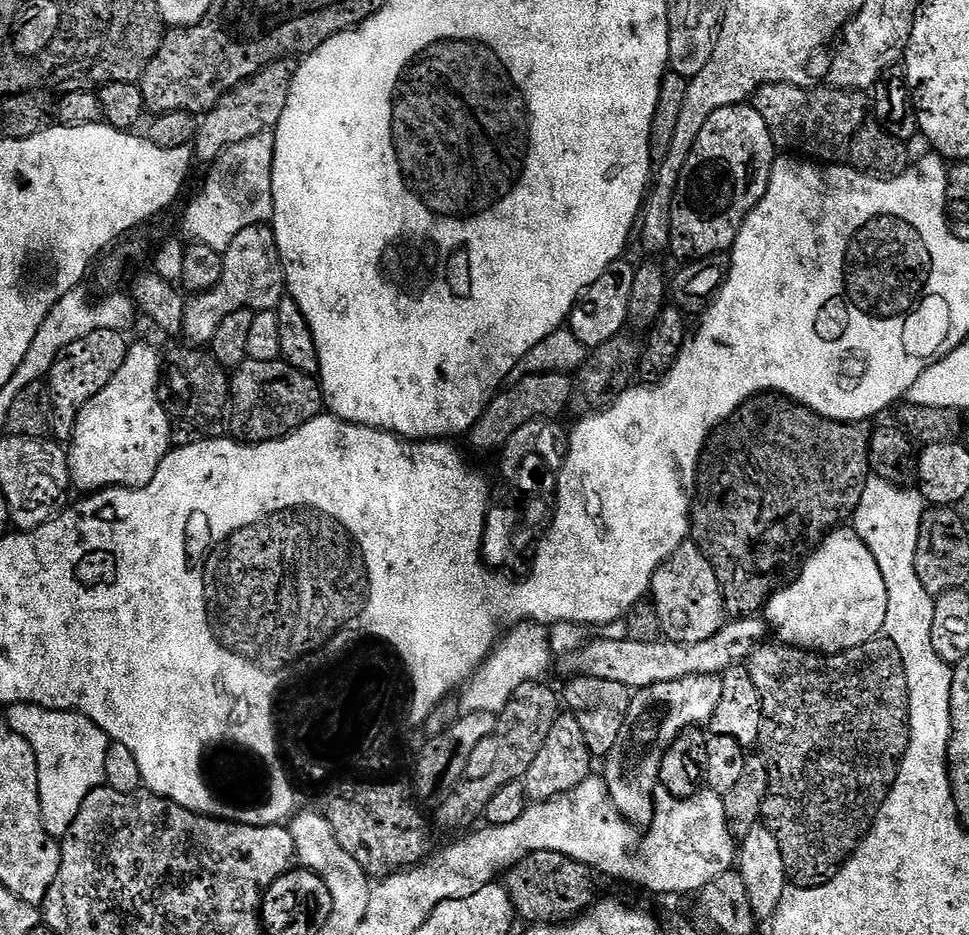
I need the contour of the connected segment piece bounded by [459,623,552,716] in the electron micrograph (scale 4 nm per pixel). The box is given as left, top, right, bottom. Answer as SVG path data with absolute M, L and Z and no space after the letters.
M523 623L513 627L500 641L487 660L469 677L461 689L460 712L463 715L482 713L496 716L511 705L515 694L522 684L541 681L541 677L552 662L548 632L543 625Z

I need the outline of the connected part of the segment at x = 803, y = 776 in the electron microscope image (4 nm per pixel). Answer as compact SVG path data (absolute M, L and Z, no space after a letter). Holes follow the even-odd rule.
M873 638L868 643L858 646L854 650L840 652L836 656L826 656L823 654L804 654L793 650L788 646L777 646L761 643L752 649L747 657L746 665L752 683L757 688L760 695L760 708L763 716L772 716L776 724L762 724L760 726L759 743L764 744L762 756L770 765L770 775L768 777L768 789L773 792L771 798L765 798L768 803L768 817L763 823L776 836L778 846L781 848L782 861L785 862L785 874L787 883L798 888L817 888L836 875L836 870L844 865L845 860L856 851L860 844L862 834L867 833L870 828L870 817L874 809L885 797L890 787L890 777L902 755L902 741L906 736L906 697L905 682L902 675L901 665L898 663L896 649L888 642L882 642ZM776 728L784 731L784 736L776 736ZM792 728L800 728L800 732L795 735L788 731Z

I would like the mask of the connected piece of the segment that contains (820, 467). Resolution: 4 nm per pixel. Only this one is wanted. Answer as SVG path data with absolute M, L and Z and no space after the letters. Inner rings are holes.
M749 402L749 403L743 404L743 406L740 407L734 413L734 415L731 416L731 418L729 418L728 420L725 420L724 423L721 424L720 427L717 428L716 431L713 432L712 435L708 437L708 443L705 444L704 451L701 452L700 459L698 461L698 467L700 467L700 469L698 469L696 472L696 492L694 488L694 495L691 497L691 500L690 500L691 539L694 541L696 547L700 549L701 554L707 558L709 566L711 566L713 570L715 570L716 577L718 578L718 582L720 583L720 592L722 595L724 595L724 611L725 613L727 613L729 617L732 617L732 618L748 618L748 617L751 617L753 614L759 613L761 609L763 609L765 605L767 605L767 602L772 596L773 592L777 591L778 584L775 584L775 583L777 583L777 581L779 581L782 576L782 573L779 572L778 570L774 570L774 572L770 572L770 570L768 570L768 572L764 572L764 576L762 576L762 572L746 572L748 568L752 570L752 564L746 564L746 560L754 560L754 538L770 538L770 526L810 526L810 528L808 528L808 534L810 534L810 536L812 536L814 540L816 540L820 544L823 544L824 537L829 535L829 533L831 533L833 529L835 529L837 525L839 525L836 523L838 523L839 520L843 518L844 511L846 511L847 513L849 509L851 509L853 505L856 504L857 497L859 496L861 491L861 487L870 472L870 465L868 463L868 441L870 439L870 432L869 432L869 429L867 430L864 429L867 427L865 427L863 423L857 422L855 424L841 424L839 422L831 422L823 418L816 418L816 419L813 419L814 422L813 424L811 424L811 422L807 420L807 418L809 419L807 415L804 415L805 417L795 416L794 413L787 412L787 410L784 408L771 408L771 406L768 404L756 404L756 403L760 403L760 402ZM802 462L806 462L806 464L808 464L808 468L806 468L806 470L802 470L802 468L800 468L800 464L802 464Z

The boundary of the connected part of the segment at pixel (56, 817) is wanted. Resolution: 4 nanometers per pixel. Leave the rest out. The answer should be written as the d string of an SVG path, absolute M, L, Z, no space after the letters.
M27 704L7 709L9 728L23 738L36 757L36 774L40 787L40 819L53 837L63 837L74 822L84 799L101 787L110 741L102 729L88 723L75 712L49 712Z

